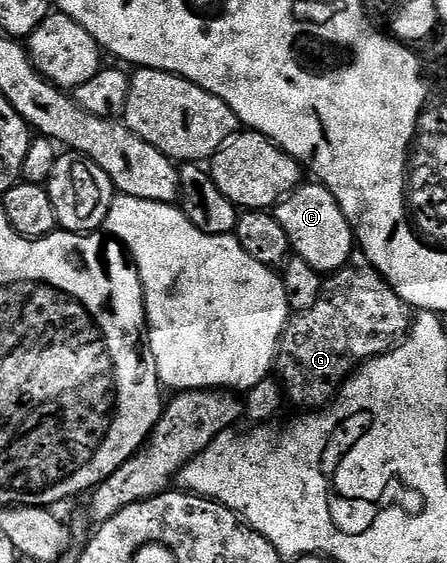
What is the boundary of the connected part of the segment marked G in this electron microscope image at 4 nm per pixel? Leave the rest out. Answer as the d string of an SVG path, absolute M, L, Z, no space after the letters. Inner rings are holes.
M355 254L351 256L350 261L340 270L329 273L323 279L322 293L316 302L316 306L312 306L312 310L295 315L290 323L286 325L286 329L282 331L282 340L278 343L278 359L276 361L276 376L280 381L282 390L285 393L285 399L295 404L296 407L302 408L298 410L318 410L323 406L329 405L331 401L337 397L341 387L350 379L352 373L359 366L368 360L374 360L378 356L382 356L385 352L390 352L398 347L403 340L410 334L410 326L412 323L412 309L400 298L400 294L396 294L396 290L392 290L392 286L380 274L380 270L376 270L376 266L372 266L372 262L367 256Z

